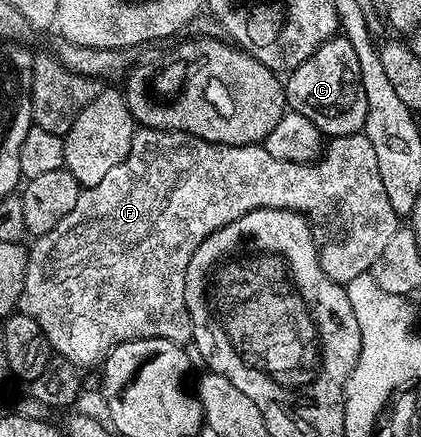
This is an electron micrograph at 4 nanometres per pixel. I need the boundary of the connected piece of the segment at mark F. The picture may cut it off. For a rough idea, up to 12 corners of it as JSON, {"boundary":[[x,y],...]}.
{"boundary":[[136,128],[34,238],[18,312],[98,366],[186,342],[185,275],[254,209],[346,283],[401,227],[360,131],[314,163]]}

